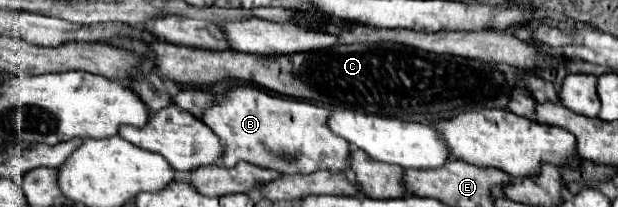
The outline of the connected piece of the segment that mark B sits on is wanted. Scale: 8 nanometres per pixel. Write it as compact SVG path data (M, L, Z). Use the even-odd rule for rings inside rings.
M233 87L225 101L219 101L205 111L203 123L209 125L221 139L225 147L223 165L227 167L235 167L239 161L247 161L287 175L307 175L319 169L347 171L347 157L351 155L351 149L347 141L329 129L329 117L329 109L309 101L269 95L257 87Z

